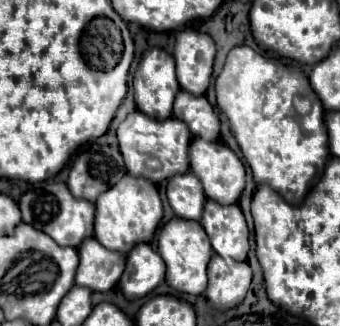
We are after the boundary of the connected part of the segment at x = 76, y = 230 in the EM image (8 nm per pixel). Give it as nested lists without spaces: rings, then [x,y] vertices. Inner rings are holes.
[[[52,182],[44,184],[42,188],[28,190],[26,194],[22,194],[18,204],[22,210],[22,220],[46,232],[58,246],[78,248],[78,244],[84,238],[90,238],[94,234],[94,214],[96,214],[94,204],[88,200],[74,198],[64,182]]]

